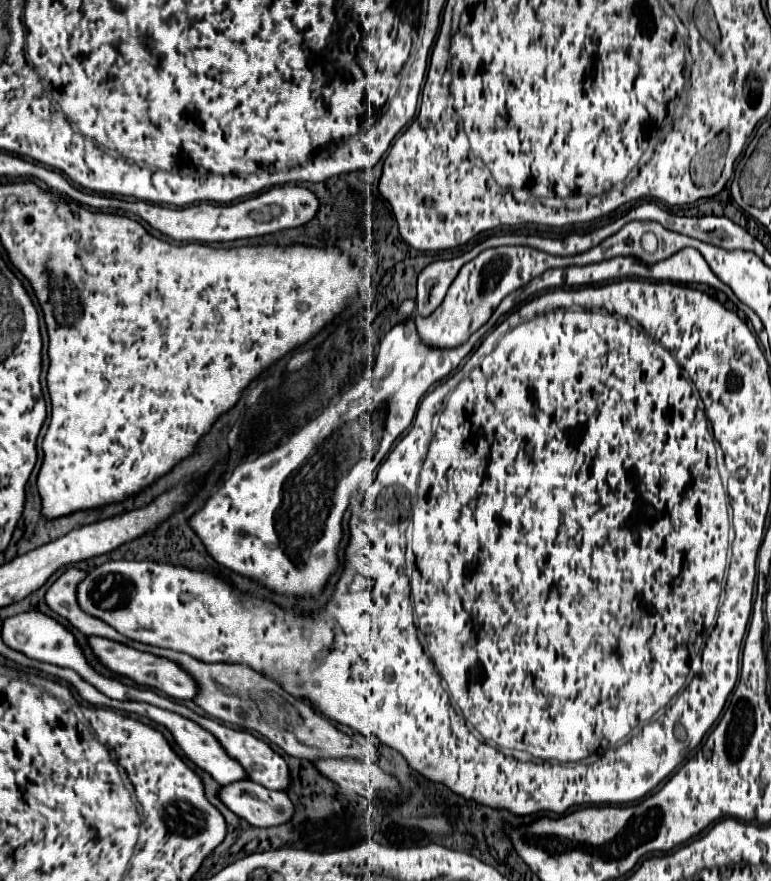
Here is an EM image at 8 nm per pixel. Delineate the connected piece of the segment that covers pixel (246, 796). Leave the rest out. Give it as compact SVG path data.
M237 781L219 791L221 801L253 827L275 827L293 817L293 803L287 791L271 791L253 781Z

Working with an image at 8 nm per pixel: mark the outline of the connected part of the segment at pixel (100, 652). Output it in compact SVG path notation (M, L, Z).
M89 637L89 643L91 643L97 659L113 673L125 675L125 677L137 681L139 685L153 687L157 691L163 691L169 697L175 697L175 699L195 699L197 697L197 691L199 691L197 681L193 679L193 675L189 675L185 669L181 669L179 663L165 659L165 657L151 655L151 653L143 653L139 649L133 649L129 645L123 645L123 643L111 641L111 639L103 639L103 637Z

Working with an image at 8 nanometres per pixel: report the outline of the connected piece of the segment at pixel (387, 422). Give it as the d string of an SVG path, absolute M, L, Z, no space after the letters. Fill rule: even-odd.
M681 249L679 253L675 253L675 255L671 255L669 259L665 259L665 261L659 261L659 263L655 263L655 265L649 265L649 263L645 263L645 261L641 261L639 257L615 257L615 259L611 259L611 261L601 261L601 263L593 263L593 265L585 265L585 267L565 267L565 269L549 269L549 271L545 271L541 277L537 277L537 279L533 279L533 281L529 281L525 287L521 287L519 291L515 291L515 293L511 293L509 297L507 297L507 301L501 301L501 305L499 305L499 309L493 313L493 317L479 329L479 331L475 331L471 337L469 337L469 341L465 341L463 345L459 345L459 347L451 347L451 349L429 349L427 345L421 345L421 337L417 335L417 327L415 327L415 322L413 319L402 319L395 325L395 327L391 327L391 331L383 337L383 341L381 341L381 345L379 345L379 353L377 353L377 361L375 361L375 365L371 367L371 369L367 369L365 371L365 375L363 377L359 377L359 381L357 383L353 383L353 387L349 387L341 397L339 397L339 401L337 403L331 403L329 407L325 407L315 419L311 419L307 425L303 425L287 443L283 443L283 445L279 445L277 449L273 449L273 451L269 451L269 453L265 453L265 455L261 455L261 457L257 457L255 461L247 461L247 463L243 463L243 465L239 465L235 471L233 471L233 475L231 475L231 479L229 481L225 481L225 485L205 503L205 507L199 511L199 513L195 513L193 517L191 517L191 521L189 521L189 525L193 527L193 531L201 537L201 541L205 543L205 547L207 547L207 551L211 553L211 557L217 561L217 563L221 563L221 565L225 565L227 569L231 569L231 571L237 571L237 573L241 573L241 575L245 575L245 577L251 577L251 579L257 579L257 581L261 581L263 585L267 585L269 589L273 589L273 591L277 591L277 593L283 593L283 595L319 595L321 593L321 589L325 587L325 583L327 583L327 579L329 579L329 575L333 573L333 569L335 569L335 565L337 565L337 545L339 545L339 539L341 539L341 519L343 519L343 513L345 513L345 509L349 507L349 501L351 501L351 497L353 497L353 493L357 491L357 487L361 485L361 481L365 481L365 477L369 475L369 473L375 473L375 469L381 465L381 461L383 461L383 457L389 453L389 449L391 449L391 445L393 445L393 441L411 425L411 421L413 421L413 417L415 417L415 411L417 411L417 405L419 405L419 399L427 393L427 389L431 387L431 385L435 385L437 381L441 381L441 379L445 379L449 373L453 373L457 367L459 367L459 363L469 355L469 351L475 347L475 343L497 323L497 319L499 317L503 317L505 313L509 313L517 303L523 303L527 297L531 297L531 295L535 295L535 293L539 293L539 291L545 291L545 289L561 289L563 285L567 285L567 287L577 287L577 285L595 285L595 283L603 283L603 281L613 281L613 279L625 279L625 277L641 277L641 279L655 279L655 281L671 281L671 283L703 283L703 285L709 285L709 287L715 287L715 289L719 289L719 291L723 291L729 299L735 299L735 295L733 295L733 291L725 285L725 283L721 283L715 275L713 275L713 271L709 269L709 265L707 265L707 261L701 257L701 253L697 253L695 249Z

